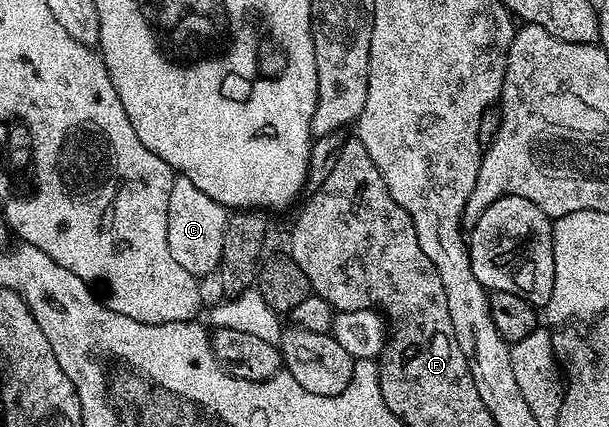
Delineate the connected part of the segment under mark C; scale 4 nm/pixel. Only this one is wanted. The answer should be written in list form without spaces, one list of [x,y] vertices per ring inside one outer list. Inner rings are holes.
[[[175,177],[172,192],[168,192],[168,248],[172,248],[172,257],[184,272],[203,276],[221,267],[227,217],[227,207],[212,200],[208,192],[200,192],[192,180]]]

